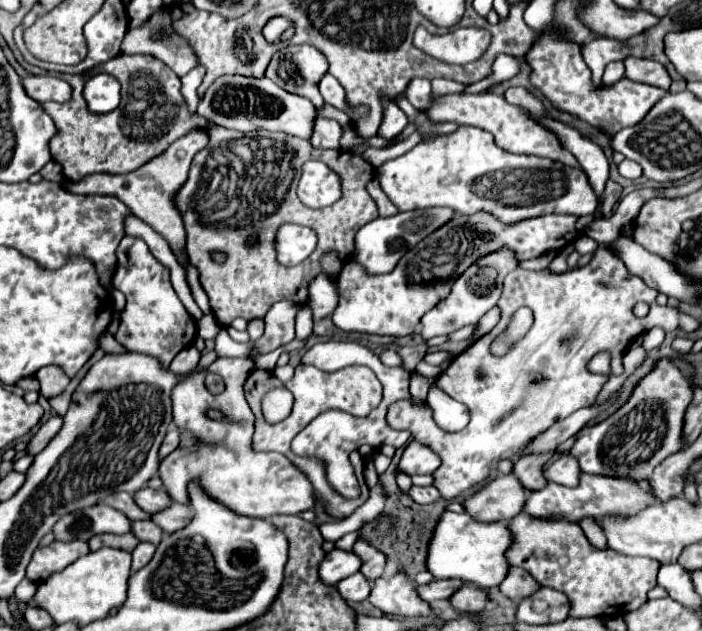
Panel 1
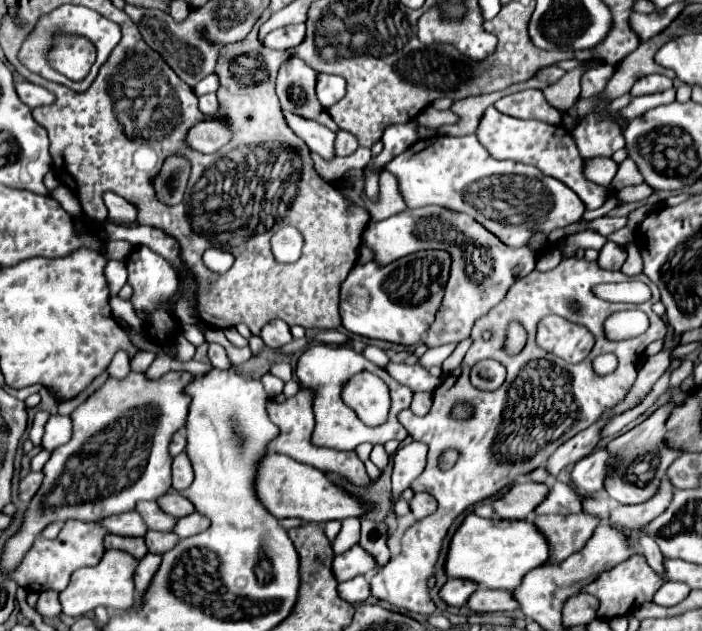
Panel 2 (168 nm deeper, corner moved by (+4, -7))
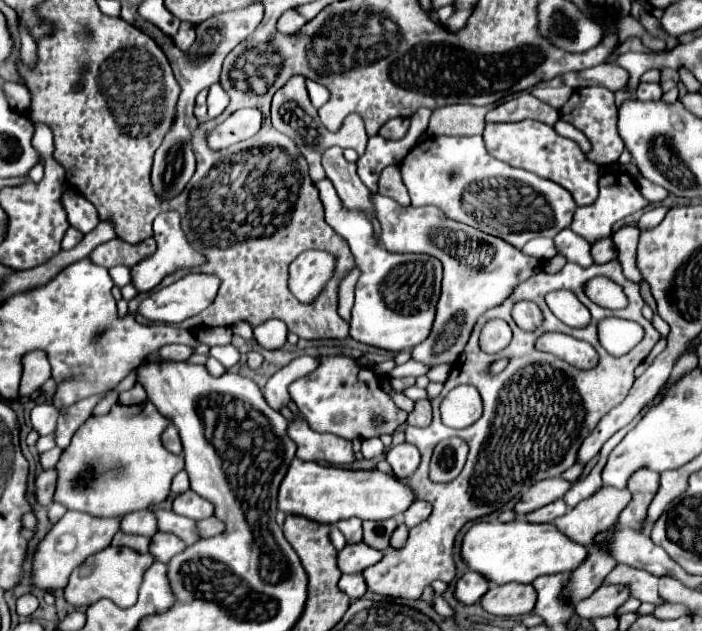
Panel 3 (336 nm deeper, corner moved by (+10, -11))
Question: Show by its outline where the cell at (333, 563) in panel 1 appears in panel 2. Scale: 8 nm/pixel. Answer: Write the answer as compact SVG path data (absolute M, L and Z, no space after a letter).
M354 545L350 551L342 555L336 555L332 561L332 571L338 583L348 581L356 575L366 575L372 569L374 569L374 559L360 545Z

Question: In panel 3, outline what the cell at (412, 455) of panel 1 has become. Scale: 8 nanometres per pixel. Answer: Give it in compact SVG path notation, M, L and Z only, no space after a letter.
M400 443L386 451L386 461L390 463L396 477L408 479L418 469L420 451L410 443Z

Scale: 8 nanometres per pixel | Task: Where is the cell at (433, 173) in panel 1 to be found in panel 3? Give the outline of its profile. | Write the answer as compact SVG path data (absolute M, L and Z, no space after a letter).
M480 135L428 137L402 159L400 167L412 205L436 205L448 219L496 235L520 249L534 237L554 237L570 227L576 211L576 203L564 187L498 161L486 151Z

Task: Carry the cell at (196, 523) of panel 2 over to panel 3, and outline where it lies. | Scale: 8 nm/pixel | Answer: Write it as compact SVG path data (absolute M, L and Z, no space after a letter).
M208 517L204 521L198 521L198 531L202 537L214 537L224 531L224 523L218 517Z

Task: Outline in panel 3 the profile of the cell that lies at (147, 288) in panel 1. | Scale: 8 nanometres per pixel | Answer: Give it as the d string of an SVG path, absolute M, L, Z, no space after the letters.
M166 211L166 213L159 214L153 222L153 237L158 243L158 251L156 255L152 255L152 259L144 259L144 263L138 263L136 267L132 267L132 283L136 285L138 291L150 291L152 287L156 287L166 275L170 273L176 273L178 269L186 267L184 265L184 259L198 259L198 265L202 265L206 261L204 253L196 251L188 239L186 239L186 233L182 231L182 225L180 225L182 217L178 211Z

